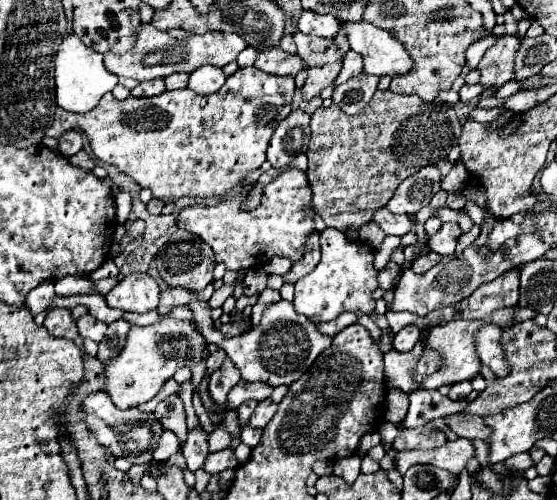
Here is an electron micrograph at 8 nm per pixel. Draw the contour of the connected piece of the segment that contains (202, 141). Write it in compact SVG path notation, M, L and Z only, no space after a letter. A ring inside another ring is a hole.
M244 67L230 75L224 87L212 95L198 95L190 89L180 89L164 91L150 99L128 97L118 101L112 93L106 93L100 103L84 115L68 113L58 107L52 127L46 129L46 137L58 139L68 129L84 131L100 161L116 165L142 189L150 189L154 199L164 203L174 203L180 197L222 197L266 161L266 149L274 133L274 125L290 115L294 91L294 77L266 75L256 67Z

